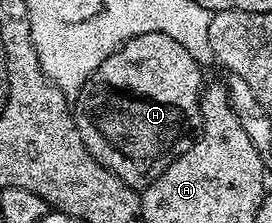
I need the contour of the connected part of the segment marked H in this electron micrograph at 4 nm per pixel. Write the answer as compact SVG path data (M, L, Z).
M164 33L134 35L92 73L72 103L76 129L100 165L135 189L156 181L193 145L202 126L203 68Z

